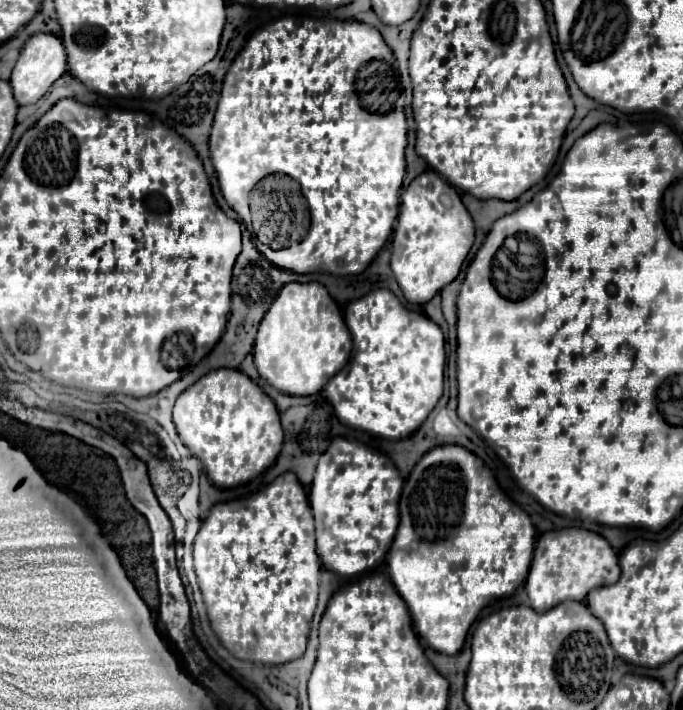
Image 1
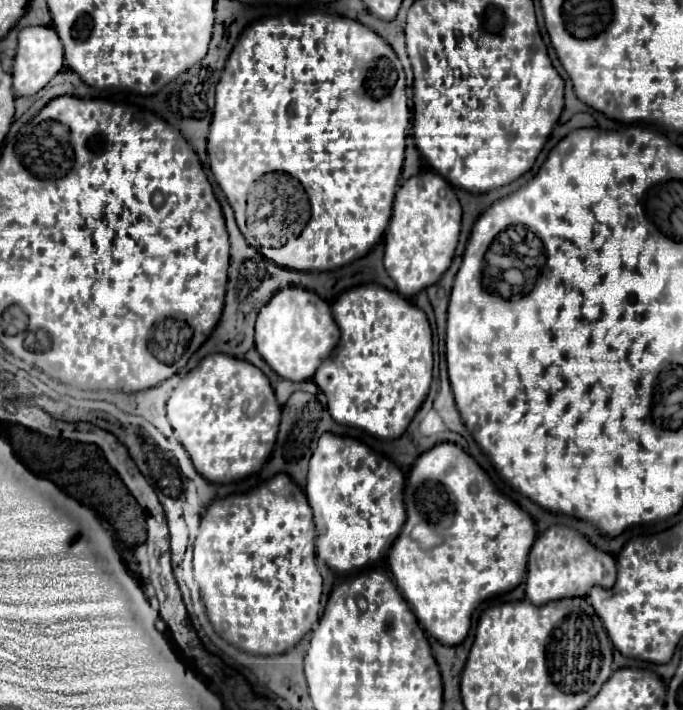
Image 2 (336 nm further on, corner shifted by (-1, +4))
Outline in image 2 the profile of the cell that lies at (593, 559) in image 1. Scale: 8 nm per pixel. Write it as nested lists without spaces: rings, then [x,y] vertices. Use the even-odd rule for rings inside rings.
[[[553,525],[531,547],[527,565],[525,597],[533,605],[545,605],[563,597],[585,597],[593,585],[609,589],[615,583],[615,557],[591,545],[591,541],[577,529],[567,525]]]

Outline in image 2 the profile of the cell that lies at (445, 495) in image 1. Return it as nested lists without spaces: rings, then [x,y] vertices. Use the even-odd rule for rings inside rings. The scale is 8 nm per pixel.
[[[439,443],[415,461],[405,487],[405,507],[407,521],[389,551],[389,567],[395,585],[413,609],[419,625],[429,635],[439,639],[439,643],[443,645],[459,645],[467,637],[467,631],[471,627],[471,613],[477,603],[495,593],[513,591],[523,581],[527,571],[527,553],[535,541],[533,519],[515,501],[499,495],[479,463],[455,443]],[[421,521],[427,521],[437,533],[443,535],[441,545],[423,549],[409,537],[411,529]]]

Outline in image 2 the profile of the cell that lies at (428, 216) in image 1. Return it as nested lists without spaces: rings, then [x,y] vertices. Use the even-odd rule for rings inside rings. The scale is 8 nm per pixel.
[[[425,171],[399,187],[393,203],[393,217],[385,233],[385,269],[403,297],[415,297],[449,269],[459,231],[461,205],[453,187],[443,177]]]

